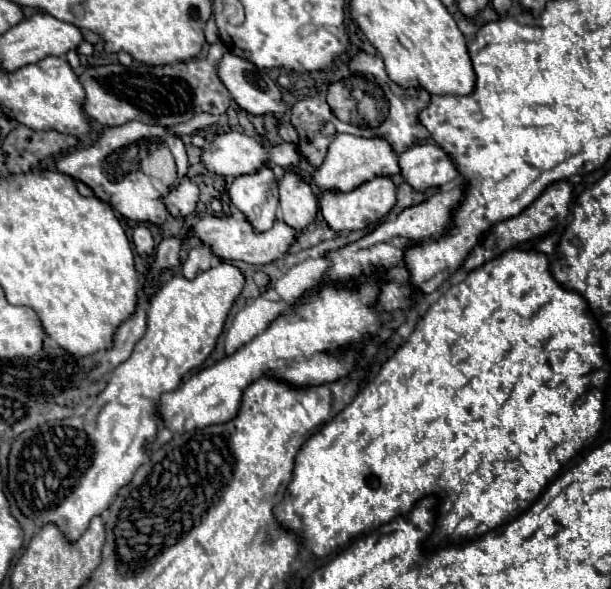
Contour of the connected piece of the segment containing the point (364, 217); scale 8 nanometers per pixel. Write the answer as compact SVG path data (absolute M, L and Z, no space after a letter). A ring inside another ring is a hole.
M374 178L366 184L362 184L360 188L340 194L340 192L324 192L322 200L320 200L320 212L326 220L326 224L334 230L334 232L342 232L342 230L364 230L366 226L382 220L396 204L396 186L390 178Z

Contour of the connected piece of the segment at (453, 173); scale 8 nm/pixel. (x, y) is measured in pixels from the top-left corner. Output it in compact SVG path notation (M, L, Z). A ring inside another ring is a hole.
M424 142L408 148L398 156L402 178L418 192L426 188L440 188L458 178L458 170L450 156L436 144Z

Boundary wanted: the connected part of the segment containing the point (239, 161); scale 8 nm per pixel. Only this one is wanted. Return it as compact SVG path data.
M228 132L228 134L218 134L214 138L212 148L204 150L202 162L210 172L216 172L220 176L242 176L242 174L254 174L264 166L280 166L284 170L294 168L300 162L300 152L294 144L288 144L288 142L264 146L242 132Z

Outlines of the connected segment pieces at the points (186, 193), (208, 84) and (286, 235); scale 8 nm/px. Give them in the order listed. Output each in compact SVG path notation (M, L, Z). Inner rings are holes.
M184 178L176 188L170 190L170 194L164 198L164 204L174 218L186 218L196 210L198 194L198 186L190 178Z
M212 44L206 60L194 58L188 62L156 68L138 62L132 64L132 68L122 64L84 68L80 74L80 82L86 90L84 110L90 118L104 126L122 126L130 120L158 126L176 126L202 112L222 116L232 102L224 84L216 76L218 60L222 60L224 52L226 48L222 44Z
M242 214L204 216L188 230L188 236L198 238L220 260L226 260L226 262L240 260L240 262L248 262L248 264L270 264L274 258L284 256L288 252L288 248L292 246L296 234L300 234L300 232L290 228L288 224L280 222L280 220L276 220L276 224L268 232L256 232Z

